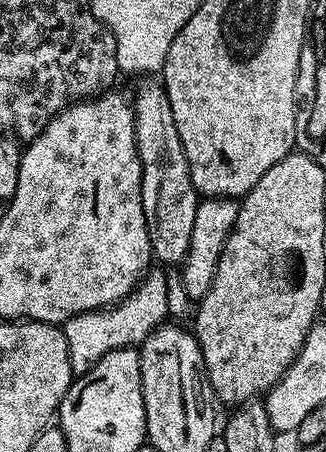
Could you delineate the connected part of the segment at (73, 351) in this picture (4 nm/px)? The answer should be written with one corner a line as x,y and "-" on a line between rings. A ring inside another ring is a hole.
152,266
147,269
146,276
140,279
135,291
127,299
120,300
110,308
98,308
69,318
61,327
69,346
72,377
84,376
89,369
97,366
97,362
101,362
101,358
105,358
105,354
113,350
143,344
151,331
168,319
168,306
165,271
162,267

